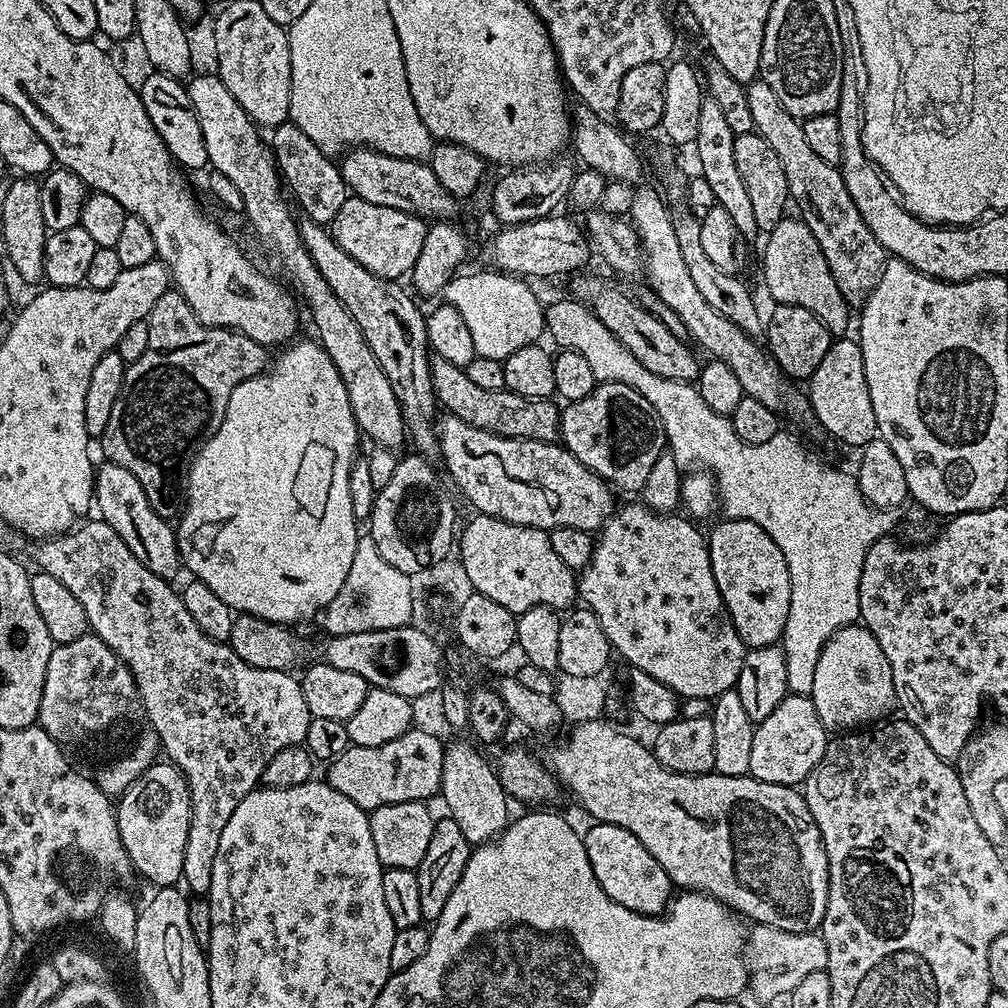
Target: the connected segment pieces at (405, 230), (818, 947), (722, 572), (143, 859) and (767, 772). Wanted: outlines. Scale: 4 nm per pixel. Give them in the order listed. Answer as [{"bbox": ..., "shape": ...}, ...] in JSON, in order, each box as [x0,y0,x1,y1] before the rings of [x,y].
[{"bbox":[330,195,429,281],"shape":[[[349,195],[330,225],[338,246],[342,246],[358,266],[366,266],[366,270],[370,270],[370,274],[378,274],[378,278],[395,281],[407,277],[414,262],[418,262],[428,229],[429,225],[421,217],[411,216],[402,210],[390,210],[390,206],[374,206],[374,202],[366,202],[354,195]]]},{"bbox":[746,924,827,1000],"shape":[[[756,924],[746,936],[746,963],[750,973],[750,992],[760,1000],[787,997],[806,978],[827,969],[826,942],[819,931],[787,932],[769,924]]]},{"bbox":[706,518,790,649],"shape":[[[729,518],[724,520],[706,536],[710,566],[714,570],[714,582],[718,582],[718,590],[728,607],[730,618],[734,622],[734,630],[738,630],[738,638],[742,638],[745,649],[761,648],[771,644],[780,644],[786,626],[786,614],[790,614],[790,570],[786,566],[786,558],[782,558],[782,550],[774,546],[774,538],[762,530],[762,526],[754,526],[754,522],[746,522]]]},{"bbox":[114,762,190,889],"shape":[[[171,762],[149,765],[139,778],[123,792],[114,811],[118,834],[133,869],[156,884],[157,889],[171,888],[182,880],[182,866],[186,858],[186,838],[190,834],[190,790],[186,778]]]},{"bbox":[748,696,830,785],"shape":[[[785,696],[770,718],[755,725],[755,729],[748,775],[771,784],[803,785],[810,770],[818,766],[830,739],[828,729],[822,726],[822,718],[818,718],[818,710],[814,710],[814,702],[807,696]]]}]

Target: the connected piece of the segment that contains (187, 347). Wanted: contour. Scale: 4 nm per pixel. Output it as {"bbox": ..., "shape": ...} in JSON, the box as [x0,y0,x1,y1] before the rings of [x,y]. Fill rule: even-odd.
{"bbox":[102,290,270,522],"shape":[[[169,290],[162,294],[162,298],[158,298],[158,302],[154,302],[154,310],[150,310],[147,321],[150,346],[146,346],[146,354],[142,354],[142,358],[124,369],[122,390],[118,394],[118,402],[114,402],[110,422],[106,422],[102,443],[108,455],[105,457],[111,463],[130,470],[130,474],[142,482],[154,514],[161,521],[172,522],[178,516],[177,505],[176,508],[172,505],[175,500],[177,503],[178,492],[172,487],[187,477],[188,467],[192,465],[192,456],[189,454],[197,451],[197,441],[220,427],[230,402],[230,394],[234,394],[242,382],[259,376],[269,367],[270,352],[267,347],[242,332],[204,325],[195,316],[183,294],[177,290]]]}

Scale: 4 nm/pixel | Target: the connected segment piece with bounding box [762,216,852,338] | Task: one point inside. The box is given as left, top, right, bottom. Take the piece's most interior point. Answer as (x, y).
(795, 272)

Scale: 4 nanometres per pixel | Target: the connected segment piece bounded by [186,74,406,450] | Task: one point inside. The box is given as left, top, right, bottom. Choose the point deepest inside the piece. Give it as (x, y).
(234, 147)

